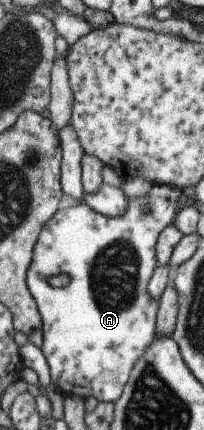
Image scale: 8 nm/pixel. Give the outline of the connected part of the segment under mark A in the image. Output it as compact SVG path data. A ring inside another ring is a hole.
M151 184L150 189L142 198L126 197L126 208L122 214L115 217L107 217L97 213L83 202L73 203L68 197L64 197L58 205L55 213L43 224L38 231L35 245L31 252L31 259L26 271L26 286L35 301L37 311L40 315L40 330L42 331L41 353L45 358L48 370L50 371L50 383L57 387L63 396L76 395L79 397L95 397L97 401L114 402L119 399L124 385L128 380L131 368L134 363L143 355L147 346L152 342L154 337L154 321L159 302L154 300L146 290L148 279L151 277L155 269L156 257L154 254L154 243L156 242L159 232L168 225L173 223L175 214L182 205L177 203L177 199L181 197L182 191L179 188L167 184ZM58 276L66 276L67 282L58 281Z

